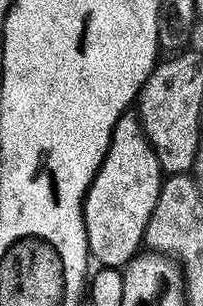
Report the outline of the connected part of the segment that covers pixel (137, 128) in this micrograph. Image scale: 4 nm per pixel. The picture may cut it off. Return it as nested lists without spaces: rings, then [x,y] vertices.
[[[132,111],[122,114],[112,132],[106,155],[90,183],[87,195],[84,196],[84,227],[88,251],[93,262],[100,261],[96,263],[110,269],[120,269],[141,252],[144,232],[158,203],[161,184],[162,170],[158,163],[158,155],[142,127],[139,116]]]

